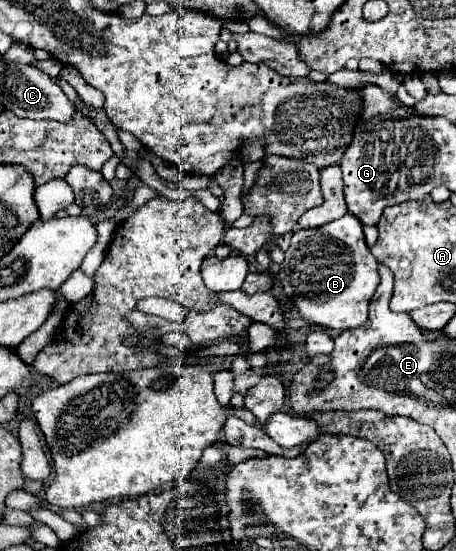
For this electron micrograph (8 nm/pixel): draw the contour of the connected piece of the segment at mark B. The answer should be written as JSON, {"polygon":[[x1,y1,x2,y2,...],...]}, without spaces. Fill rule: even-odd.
{"polygon":[[351,213,317,229,295,231,277,277,301,319,339,331,361,327,367,321,367,309,379,285,377,259,365,243,361,221]]}

